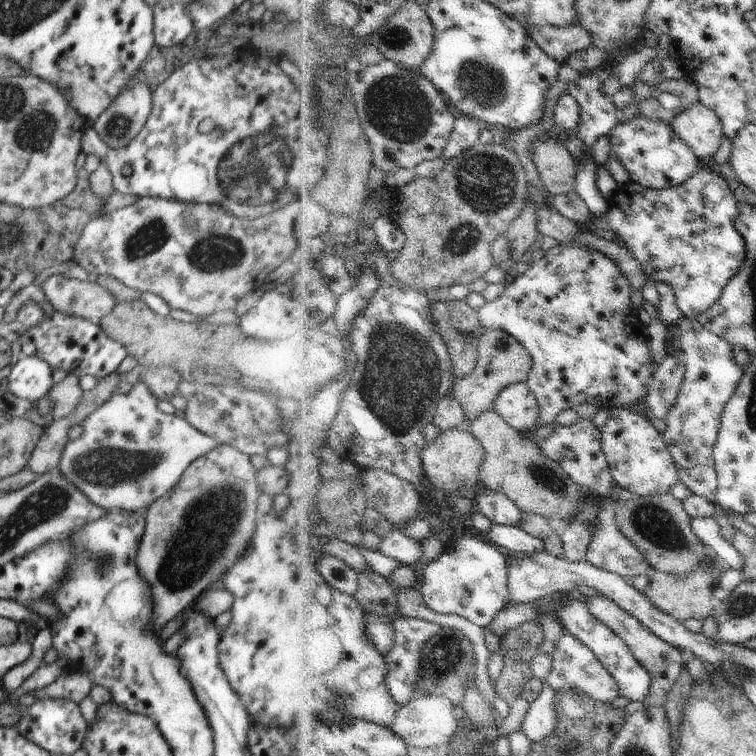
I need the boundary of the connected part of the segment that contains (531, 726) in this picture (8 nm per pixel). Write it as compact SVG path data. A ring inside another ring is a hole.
M545 684L541 695L525 715L521 728L522 738L536 743L554 735L559 726L556 698L557 691L550 684Z

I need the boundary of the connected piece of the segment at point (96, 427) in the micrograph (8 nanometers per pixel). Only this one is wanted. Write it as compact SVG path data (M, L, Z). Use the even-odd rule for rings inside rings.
M137 385L129 394L121 394L116 392L110 400L99 407L95 412L92 412L79 426L82 427L82 434L76 438L76 440L69 440L64 446L59 466L56 470L62 477L65 477L66 481L69 481L78 491L81 491L93 504L102 507L108 511L140 511L144 512L146 506L160 501L166 497L173 489L174 486L180 481L182 474L186 471L186 468L190 467L190 464L194 463L200 456L211 452L218 446L222 445L213 437L207 436L202 432L199 432L196 428L193 428L188 421L180 416L165 414L162 410L158 409L158 400L147 390L145 385Z

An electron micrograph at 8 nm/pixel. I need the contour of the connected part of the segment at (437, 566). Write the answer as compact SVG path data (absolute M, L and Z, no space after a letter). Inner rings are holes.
M466 527L463 538L455 543L455 551L442 552L438 559L428 564L423 573L421 590L424 603L438 613L461 615L484 630L508 606L507 552L498 545L490 544L482 534Z

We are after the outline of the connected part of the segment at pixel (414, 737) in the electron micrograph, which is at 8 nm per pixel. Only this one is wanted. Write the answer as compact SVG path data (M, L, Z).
M436 694L415 698L404 706L392 726L394 733L404 738L412 747L432 747L448 745L459 732L461 714L458 706L448 696Z

